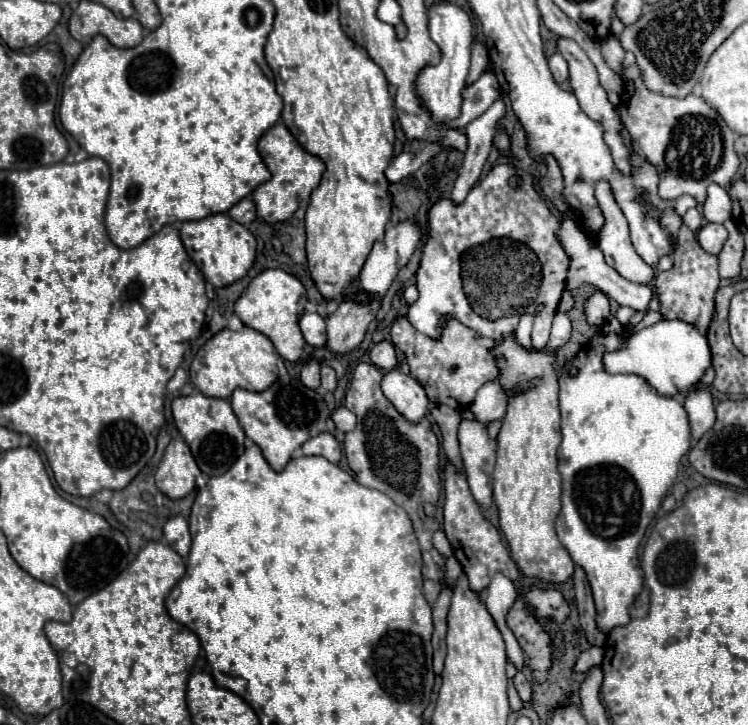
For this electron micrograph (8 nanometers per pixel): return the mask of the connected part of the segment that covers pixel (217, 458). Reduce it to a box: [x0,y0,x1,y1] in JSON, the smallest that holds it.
[171,393,245,475]

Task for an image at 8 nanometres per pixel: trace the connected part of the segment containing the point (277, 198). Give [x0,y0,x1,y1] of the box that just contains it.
[253,123,325,223]

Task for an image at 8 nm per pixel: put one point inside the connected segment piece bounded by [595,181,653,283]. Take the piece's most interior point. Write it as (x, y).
(613, 239)

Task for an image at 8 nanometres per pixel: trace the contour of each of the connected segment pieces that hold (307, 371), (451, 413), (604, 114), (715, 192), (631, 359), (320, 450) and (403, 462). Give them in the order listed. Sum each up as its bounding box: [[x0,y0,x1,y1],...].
[[301,359,319,389],[431,405,463,473],[557,37,633,175],[703,183,731,223],[603,319,711,397],[301,433,341,463],[345,363,453,675]]

